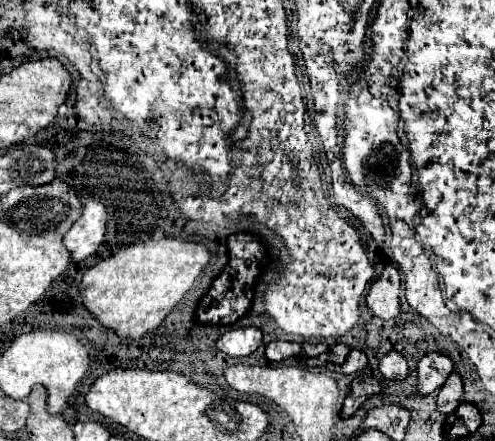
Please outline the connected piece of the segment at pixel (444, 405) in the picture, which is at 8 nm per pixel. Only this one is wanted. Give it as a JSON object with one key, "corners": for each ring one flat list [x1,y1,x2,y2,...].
{"corners":[[451,372,447,382,439,390,437,410,443,412,443,414,455,412,457,406,461,404,461,396,463,396,463,380,461,380,461,376,457,372]]}

